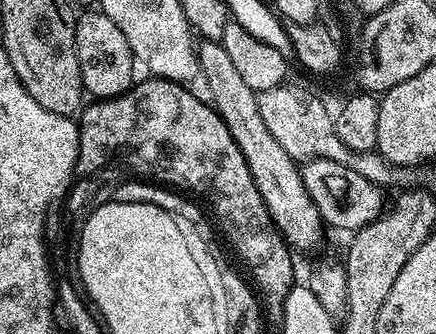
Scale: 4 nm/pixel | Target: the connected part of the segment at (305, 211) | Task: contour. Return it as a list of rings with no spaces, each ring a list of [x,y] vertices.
[[[221,42],[197,43],[198,68],[201,81],[206,81],[209,101],[218,115],[224,120],[228,132],[232,132],[232,140],[244,152],[244,160],[248,164],[248,172],[252,172],[252,180],[256,180],[256,188],[260,188],[260,196],[272,216],[274,225],[282,233],[286,245],[298,250],[314,250],[322,242],[324,223],[316,204],[312,204],[312,196],[304,188],[302,171],[299,163],[280,148],[280,144],[268,132],[264,119],[260,117],[258,94],[239,76],[228,52],[224,52]]]

